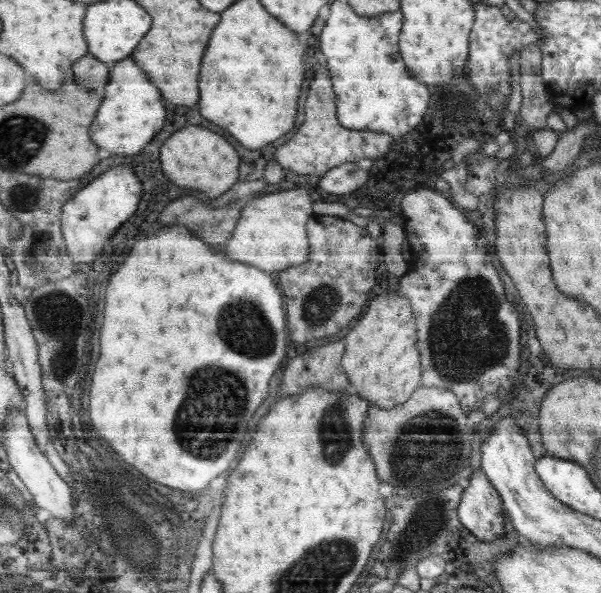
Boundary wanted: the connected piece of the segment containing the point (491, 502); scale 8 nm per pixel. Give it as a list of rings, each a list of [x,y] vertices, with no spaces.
[[[476,469],[464,489],[459,504],[459,519],[477,539],[491,543],[505,533],[505,517],[495,485],[481,469]]]

